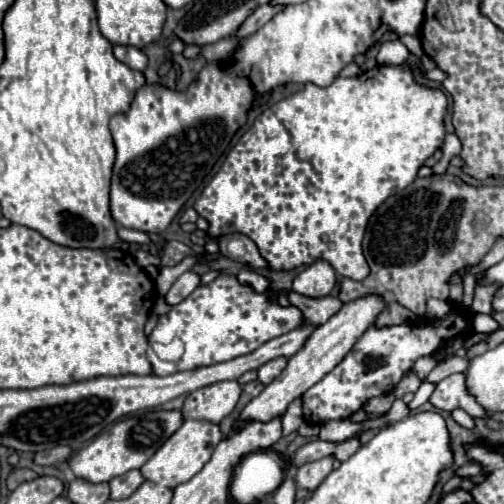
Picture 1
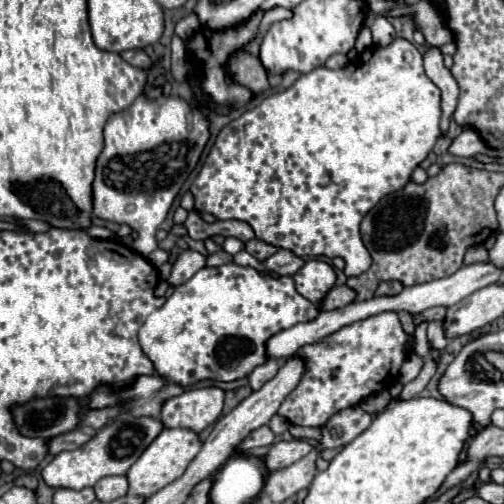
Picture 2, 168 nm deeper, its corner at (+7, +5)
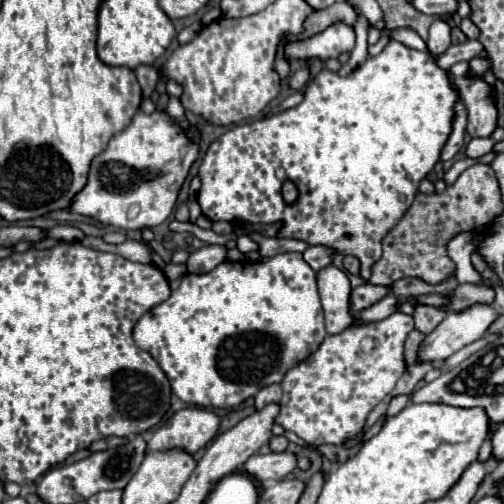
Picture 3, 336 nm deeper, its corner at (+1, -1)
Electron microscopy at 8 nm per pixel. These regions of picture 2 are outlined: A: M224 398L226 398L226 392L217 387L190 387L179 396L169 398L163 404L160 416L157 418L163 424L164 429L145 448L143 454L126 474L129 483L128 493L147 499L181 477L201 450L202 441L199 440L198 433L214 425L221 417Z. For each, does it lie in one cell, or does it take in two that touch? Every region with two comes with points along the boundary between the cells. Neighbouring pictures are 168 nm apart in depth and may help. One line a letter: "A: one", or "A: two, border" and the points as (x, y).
A: two, border (164, 428), (185, 427), (197, 433)

